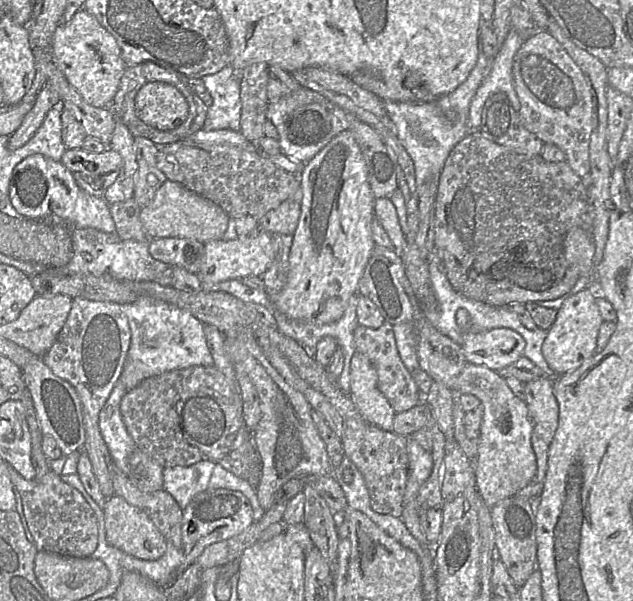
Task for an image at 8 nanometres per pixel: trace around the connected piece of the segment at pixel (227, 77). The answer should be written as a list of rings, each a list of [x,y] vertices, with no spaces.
[[[228,64],[217,73],[208,74],[201,80],[213,98],[202,129],[239,130],[242,103],[239,80],[232,65]]]

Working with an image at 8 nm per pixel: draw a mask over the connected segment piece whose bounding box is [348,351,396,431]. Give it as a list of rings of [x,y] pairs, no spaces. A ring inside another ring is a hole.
[[[355,351],[350,361],[349,397],[358,414],[372,425],[391,431],[396,415],[377,386],[377,372],[371,361]]]

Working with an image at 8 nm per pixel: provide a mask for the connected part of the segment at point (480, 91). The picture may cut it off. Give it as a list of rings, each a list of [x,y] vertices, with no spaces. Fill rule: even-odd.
[[[510,30],[497,55],[494,58],[489,74],[476,91],[469,109],[469,124],[471,130],[479,132],[481,115],[487,99],[497,92],[505,92],[517,110],[520,109],[520,101],[514,88],[512,77],[512,65],[516,52],[524,39],[522,35]]]

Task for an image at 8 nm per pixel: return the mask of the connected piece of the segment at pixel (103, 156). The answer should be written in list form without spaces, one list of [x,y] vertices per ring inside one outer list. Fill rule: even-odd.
[[[109,146],[100,153],[89,152],[82,148],[68,148],[61,162],[85,192],[103,197],[120,173],[122,157]]]

